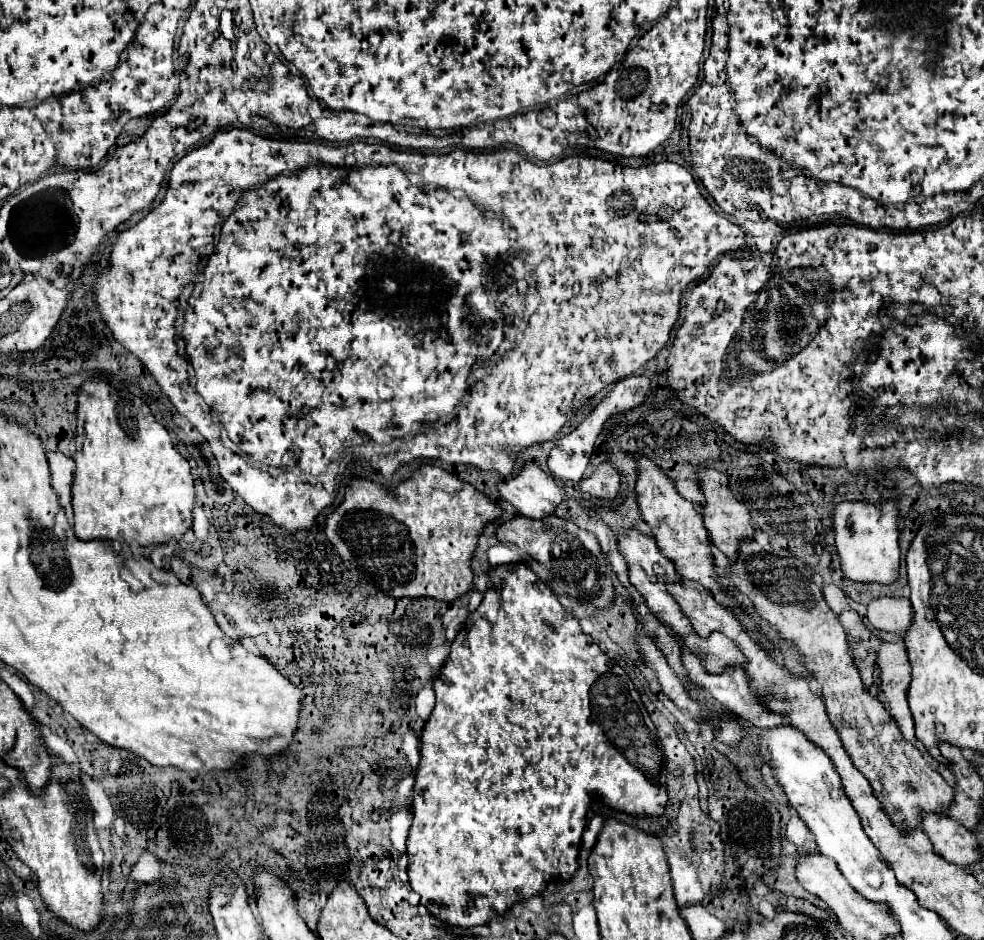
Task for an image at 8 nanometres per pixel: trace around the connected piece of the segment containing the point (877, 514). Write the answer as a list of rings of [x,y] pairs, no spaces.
[[[885,499],[881,503],[867,501],[841,501],[835,505],[833,533],[835,545],[841,557],[843,573],[851,581],[859,583],[883,583],[889,585],[897,579],[899,567],[899,501]]]

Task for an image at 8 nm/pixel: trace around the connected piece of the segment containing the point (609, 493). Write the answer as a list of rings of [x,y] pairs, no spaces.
[[[599,465],[595,473],[581,483],[581,489],[589,497],[601,497],[601,499],[613,499],[619,491],[619,473],[611,465]]]

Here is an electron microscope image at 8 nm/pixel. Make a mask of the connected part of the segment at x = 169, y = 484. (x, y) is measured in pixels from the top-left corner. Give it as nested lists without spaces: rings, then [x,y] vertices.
[[[87,379],[79,389],[77,405],[77,451],[73,455],[77,469],[73,475],[73,529],[83,541],[119,539],[137,541],[141,547],[181,539],[191,527],[191,509],[195,503],[193,477],[187,459],[173,447],[167,429],[151,415],[147,403],[131,393],[117,393],[105,379]]]

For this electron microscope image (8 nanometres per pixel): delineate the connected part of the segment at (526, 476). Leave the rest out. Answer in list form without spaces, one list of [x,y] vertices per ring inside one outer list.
[[[525,463],[513,479],[501,479],[497,487],[503,501],[531,519],[553,513],[555,505],[565,499],[565,491],[557,487],[555,479],[535,463]]]

